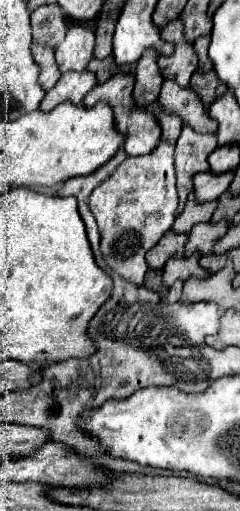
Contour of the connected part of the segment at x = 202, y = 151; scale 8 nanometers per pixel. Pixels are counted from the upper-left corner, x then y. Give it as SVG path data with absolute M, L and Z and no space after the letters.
M183 126L183 132L177 140L175 148L175 170L177 170L177 192L179 192L179 208L177 214L185 208L187 194L193 190L193 176L197 172L207 172L209 162L207 156L217 148L215 134L199 134L189 126Z

